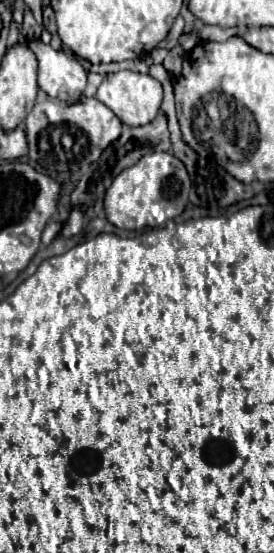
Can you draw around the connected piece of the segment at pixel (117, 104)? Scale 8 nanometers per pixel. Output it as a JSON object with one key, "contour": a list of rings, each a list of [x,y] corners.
{"contour":[[[116,71],[116,73],[108,73],[102,79],[96,91],[96,99],[102,101],[108,109],[112,109],[114,115],[124,125],[138,127],[138,125],[150,123],[158,115],[160,103],[162,103],[162,85],[150,75],[142,75],[136,71]]]}

